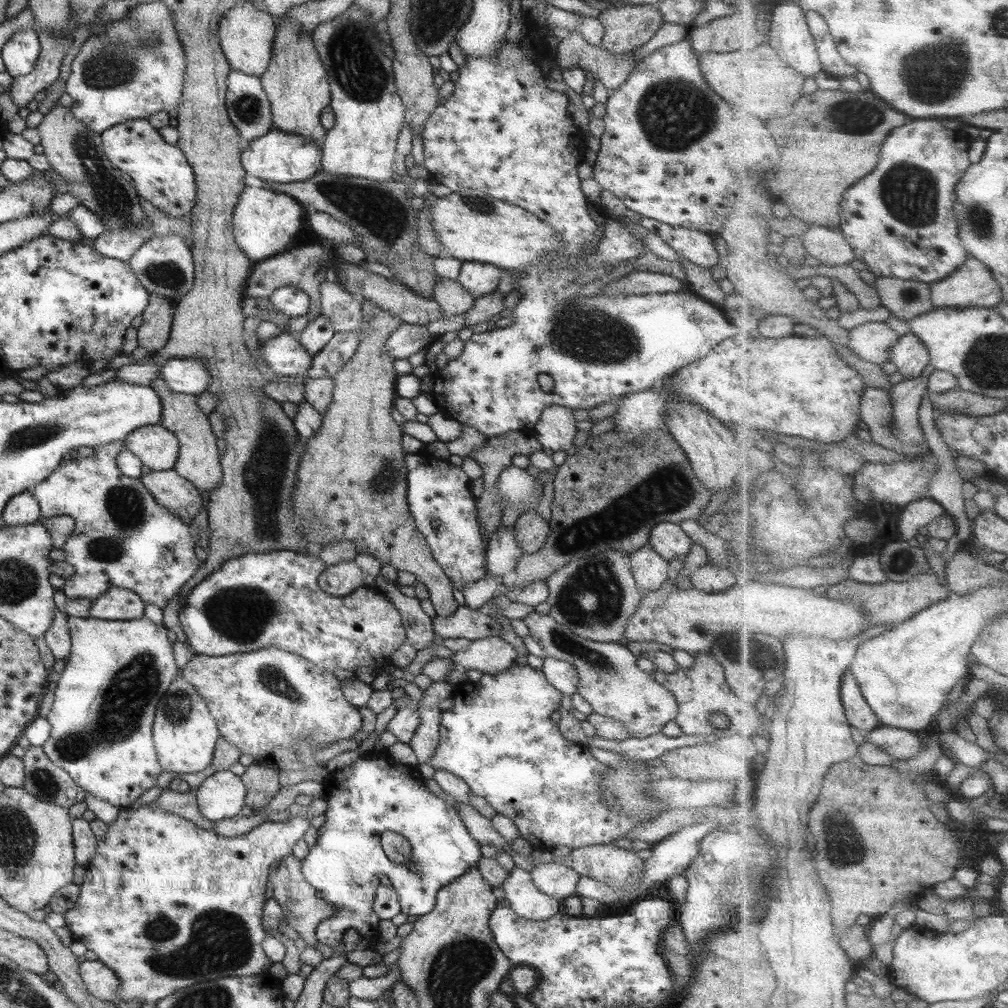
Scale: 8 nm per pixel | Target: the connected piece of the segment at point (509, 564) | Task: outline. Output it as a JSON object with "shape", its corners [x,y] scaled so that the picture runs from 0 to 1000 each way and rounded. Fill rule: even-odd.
{"shape":[[[496,520],[486,531],[482,546],[482,570],[496,570],[509,566],[518,552],[518,545],[510,533],[510,524]]]}

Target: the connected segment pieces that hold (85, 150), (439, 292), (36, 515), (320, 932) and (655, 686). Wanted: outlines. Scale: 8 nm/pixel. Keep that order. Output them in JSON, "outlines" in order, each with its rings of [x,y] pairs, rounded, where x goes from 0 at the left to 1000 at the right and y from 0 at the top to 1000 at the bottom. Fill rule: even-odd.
{"outlines":[[[[60,97],[51,111],[44,113],[37,127],[51,169],[56,169],[67,181],[69,193],[100,216],[106,230],[133,227],[146,218],[131,178],[123,170],[117,169],[104,154],[100,133],[87,129],[79,119],[75,119],[71,109],[61,103]]],[[[435,275],[431,281],[430,296],[438,306],[438,315],[446,315],[464,310],[472,294],[468,294],[454,278]]],[[[30,486],[12,492],[3,506],[2,514],[7,522],[32,520],[40,514],[40,501]]],[[[386,749],[384,750],[358,750],[353,756],[347,758],[341,763],[335,763],[328,767],[328,771],[323,777],[322,791],[324,792],[324,804],[322,807],[323,816],[315,821],[315,830],[313,838],[307,841],[306,847],[302,850],[302,853],[299,855],[299,864],[305,875],[313,881],[316,885],[317,891],[325,893],[327,897],[331,897],[333,901],[333,906],[329,910],[325,910],[313,921],[313,930],[315,930],[315,935],[322,937],[323,938],[332,940],[335,937],[338,937],[339,932],[344,925],[347,923],[355,924],[359,930],[369,931],[371,928],[375,928],[378,932],[389,933],[394,928],[395,920],[388,913],[379,913],[375,911],[375,908],[370,903],[371,892],[373,891],[373,881],[377,880],[377,870],[379,867],[384,869],[389,879],[394,883],[395,892],[397,895],[397,904],[405,909],[419,909],[423,908],[426,905],[429,905],[433,897],[434,885],[440,881],[442,877],[446,877],[448,873],[456,871],[460,865],[464,865],[464,861],[472,860],[474,853],[478,851],[478,846],[476,845],[476,836],[468,830],[464,825],[462,818],[458,814],[457,809],[453,804],[446,798],[442,797],[438,792],[433,790],[427,783],[423,780],[420,770],[417,768],[417,765],[413,762],[413,759],[404,759],[401,757],[396,757],[392,755]],[[381,824],[389,824],[392,826],[402,827],[404,832],[407,835],[408,845],[404,849],[403,856],[392,856],[385,851],[385,848],[382,846],[382,843],[379,841],[378,837],[378,827]]],[[[526,607],[520,617],[528,633],[536,639],[542,651],[567,659],[573,668],[571,688],[577,690],[590,708],[615,715],[628,732],[642,732],[654,728],[673,708],[671,692],[643,667],[635,665],[631,651],[621,638],[583,635],[569,629],[546,610]]]]}

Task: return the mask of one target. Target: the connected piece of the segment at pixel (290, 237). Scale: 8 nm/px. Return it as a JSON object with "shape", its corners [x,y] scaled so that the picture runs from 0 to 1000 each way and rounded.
{"shape":[[[244,183],[232,206],[230,227],[238,249],[250,260],[274,255],[296,238],[300,224],[300,203],[278,190]]]}

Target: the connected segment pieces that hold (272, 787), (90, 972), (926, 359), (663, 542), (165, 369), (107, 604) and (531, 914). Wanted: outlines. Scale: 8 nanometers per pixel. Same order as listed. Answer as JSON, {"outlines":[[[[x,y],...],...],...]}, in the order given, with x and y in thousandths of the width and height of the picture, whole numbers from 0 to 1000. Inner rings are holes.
{"outlines":[[[[251,757],[244,762],[244,766],[238,770],[244,779],[244,800],[248,803],[263,802],[279,783],[276,777],[277,768],[264,759]]],[[[87,952],[78,955],[78,964],[86,983],[93,989],[109,993],[117,997],[117,979],[119,972],[110,960],[97,952]]],[[[906,329],[895,334],[887,348],[886,360],[905,377],[915,373],[925,358],[924,346]]],[[[655,518],[645,526],[642,540],[659,556],[679,555],[685,548],[688,537],[674,520]]],[[[171,354],[160,363],[163,379],[173,387],[194,393],[206,387],[210,373],[202,359],[192,354]]],[[[109,582],[91,595],[89,613],[101,615],[137,615],[144,611],[144,597],[131,585]]],[[[510,860],[497,880],[501,885],[500,894],[520,912],[544,913],[558,903],[557,892],[536,885],[524,863]]]]}

